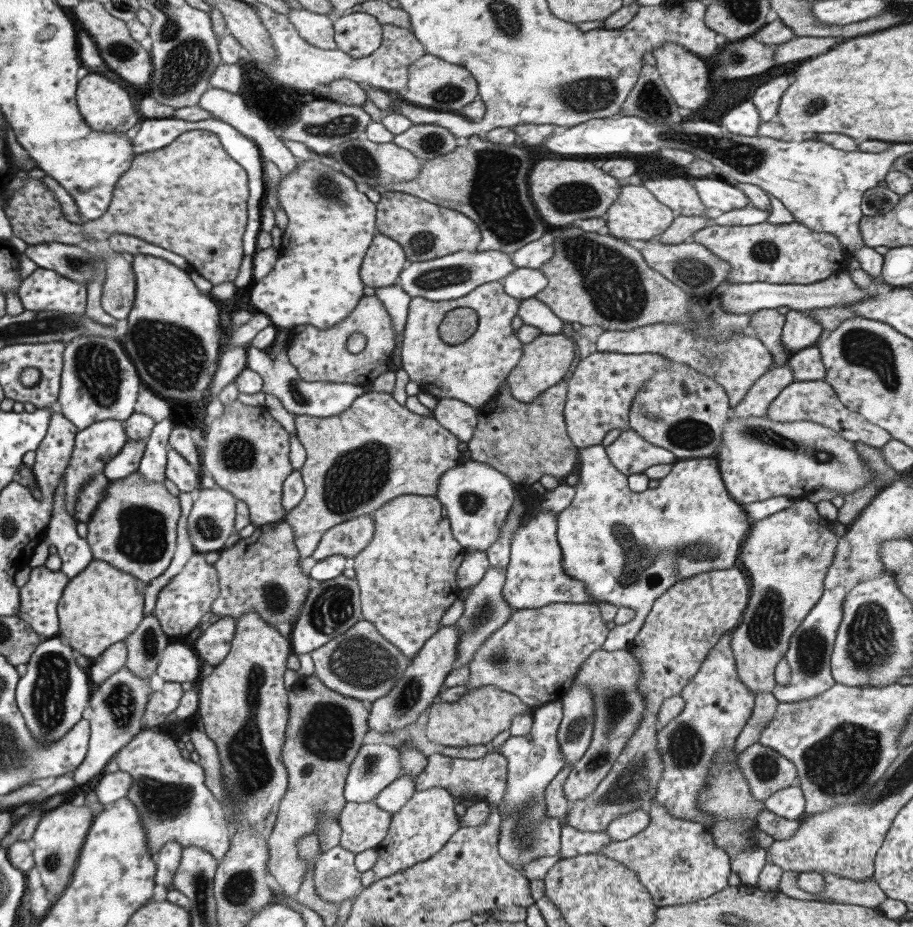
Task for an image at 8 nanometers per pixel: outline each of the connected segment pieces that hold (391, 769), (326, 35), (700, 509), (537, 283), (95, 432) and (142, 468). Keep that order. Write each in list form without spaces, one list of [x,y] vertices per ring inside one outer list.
[[[362,744],[345,775],[344,800],[373,804],[377,794],[398,777],[398,752],[392,746]]]
[[[303,8],[286,12],[288,21],[298,30],[305,42],[315,48],[330,51],[336,49],[332,20],[327,15],[320,15]]]
[[[601,443],[578,449],[577,460],[579,470],[574,498],[556,514],[556,541],[561,549],[561,564],[566,575],[584,584],[590,594],[588,602],[608,602],[617,608],[633,610],[634,617],[608,630],[602,644],[605,652],[625,650],[639,632],[655,599],[672,584],[699,573],[735,566],[751,520],[742,506],[728,496],[714,456],[676,460],[670,471],[658,479],[655,488],[647,487],[641,492],[633,492],[627,486],[626,476],[611,464]]]
[[[515,268],[499,281],[503,291],[508,296],[518,299],[532,298],[545,288],[548,280],[539,269]]]
[[[107,419],[94,422],[75,433],[75,446],[73,447],[73,456],[70,460],[70,466],[67,467],[65,478],[67,481],[67,509],[73,515],[73,509],[76,503],[76,493],[79,484],[85,482],[97,472],[102,472],[105,463],[115,456],[121,450],[121,447],[127,440],[123,423],[120,420]]]
[[[171,416],[154,423],[149,436],[144,440],[145,448],[137,471],[144,481],[163,483],[164,465],[166,464],[166,452],[168,449],[168,436],[173,427]]]

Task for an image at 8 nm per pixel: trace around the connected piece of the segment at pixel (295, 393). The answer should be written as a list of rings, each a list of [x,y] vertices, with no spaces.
[[[280,329],[276,335],[274,345],[278,347],[278,355],[274,360],[268,358],[267,352],[247,346],[245,354],[245,368],[259,374],[262,378],[262,390],[270,393],[279,399],[281,406],[294,415],[314,416],[324,419],[340,412],[351,406],[357,396],[365,394],[367,387],[364,385],[354,385],[349,383],[330,383],[327,381],[305,382],[296,372],[295,368],[289,364],[287,358],[288,330]]]

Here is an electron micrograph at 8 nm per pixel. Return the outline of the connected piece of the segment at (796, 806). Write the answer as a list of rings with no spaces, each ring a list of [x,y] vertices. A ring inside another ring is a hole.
[[[797,783],[777,790],[765,799],[764,810],[785,818],[785,820],[799,821],[804,815],[804,796]]]

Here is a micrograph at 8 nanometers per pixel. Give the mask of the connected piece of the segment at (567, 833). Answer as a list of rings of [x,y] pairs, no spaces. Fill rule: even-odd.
[[[565,824],[560,827],[559,854],[557,858],[599,853],[611,844],[607,832],[585,832]]]

